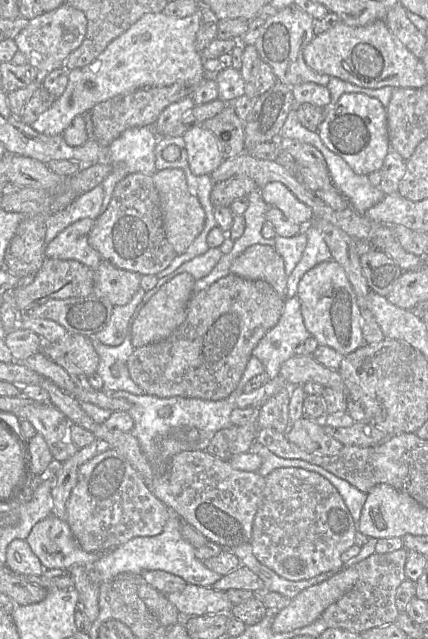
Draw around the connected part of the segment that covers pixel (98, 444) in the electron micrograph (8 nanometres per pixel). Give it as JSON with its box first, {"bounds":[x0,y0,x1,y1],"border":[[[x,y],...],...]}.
{"bounds":[51,439,110,521],"border":[[[95,439],[90,445],[78,451],[63,463],[57,463],[55,470],[55,486],[51,491],[52,515],[66,521],[67,504],[73,488],[78,481],[78,470],[81,465],[93,457],[109,450],[110,444],[101,439]]]}

